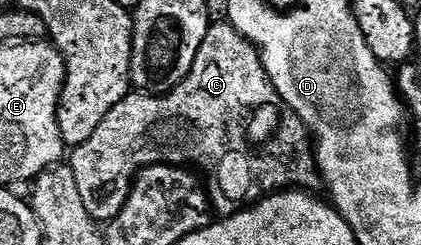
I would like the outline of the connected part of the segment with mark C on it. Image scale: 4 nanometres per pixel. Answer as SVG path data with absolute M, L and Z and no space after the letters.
M216 21L209 26L190 73L173 91L165 95L130 93L118 101L110 113L106 113L102 125L94 129L94 137L71 148L70 159L71 155L70 166L74 182L78 185L78 194L82 197L82 205L86 207L86 213L90 213L90 217L100 225L107 225L116 218L128 200L126 184L135 179L137 171L142 167L152 167L155 163L197 163L204 170L202 182L211 206L220 217L235 215L238 205L255 200L265 193L312 189L308 187L318 183L314 144L307 127L293 111L282 106L279 93L272 87L272 82L260 64L259 51L227 21Z

